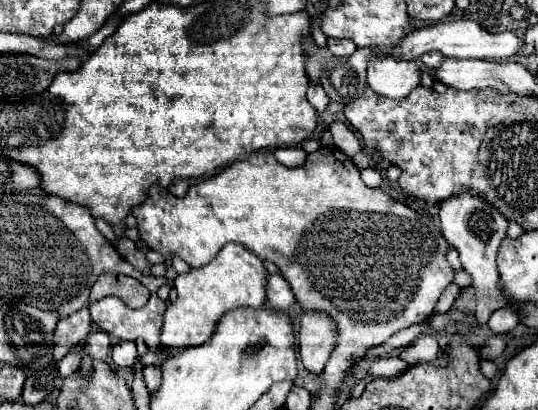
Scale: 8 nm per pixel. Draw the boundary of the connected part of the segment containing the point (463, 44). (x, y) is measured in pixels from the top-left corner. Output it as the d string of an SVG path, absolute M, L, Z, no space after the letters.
M456 20L456 22L438 22L432 26L424 26L406 34L400 44L390 50L390 54L398 60L418 60L422 54L438 50L448 58L478 58L488 62L498 62L504 58L514 56L522 46L522 40L516 38L512 32L488 32L480 24L472 20Z

